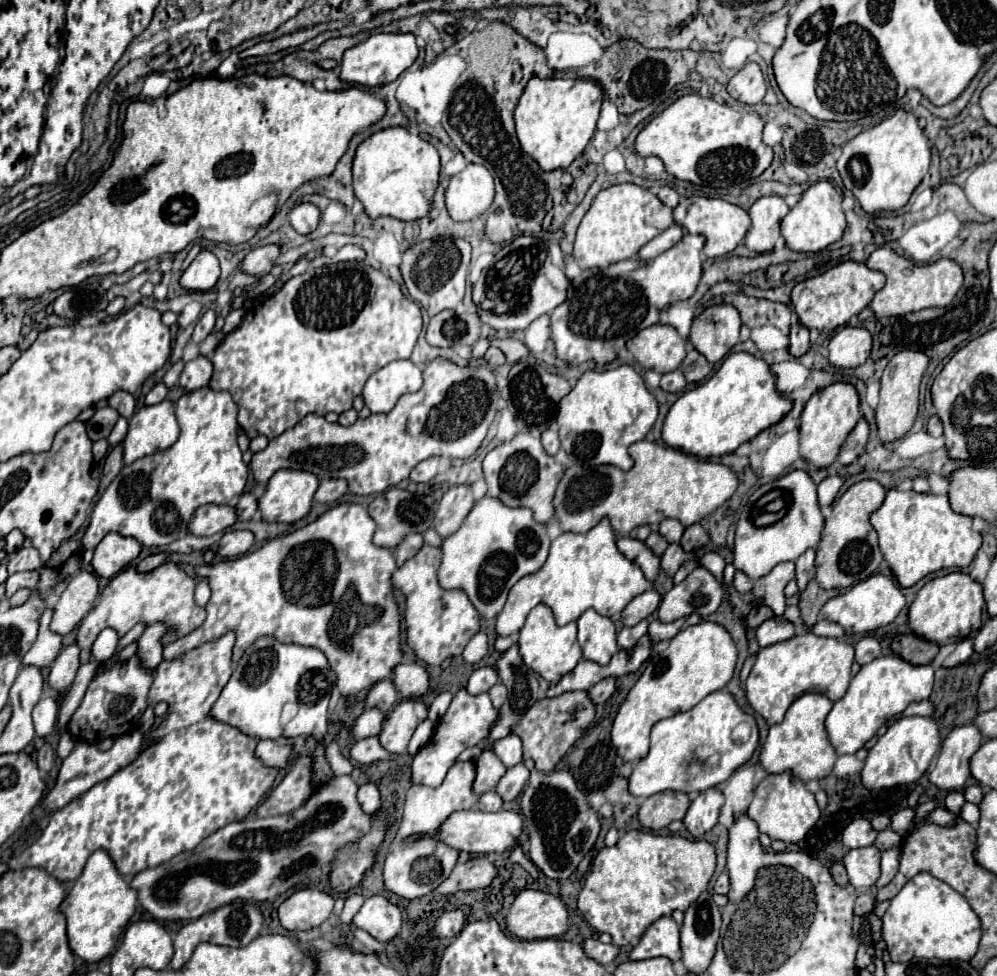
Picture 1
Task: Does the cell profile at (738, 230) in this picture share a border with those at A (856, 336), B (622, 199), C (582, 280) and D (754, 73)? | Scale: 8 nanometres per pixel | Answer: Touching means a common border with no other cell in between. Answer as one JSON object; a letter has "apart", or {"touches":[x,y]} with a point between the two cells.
{"A":"apart","B":{"touches":[673,216]},"C":{"touches":[704,242]},"D":"apart"}

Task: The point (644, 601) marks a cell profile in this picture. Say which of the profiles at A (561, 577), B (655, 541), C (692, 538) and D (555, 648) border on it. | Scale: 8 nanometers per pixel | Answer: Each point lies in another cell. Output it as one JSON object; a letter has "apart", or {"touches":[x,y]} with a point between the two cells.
{"A":{"touches":[632,599]},"B":"apart","C":"apart","D":"apart"}

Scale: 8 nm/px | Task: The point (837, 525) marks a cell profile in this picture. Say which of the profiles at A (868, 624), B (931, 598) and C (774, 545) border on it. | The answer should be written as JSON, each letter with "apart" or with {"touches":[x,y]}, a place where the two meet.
{"A":{"touches":[861,580]},"B":"apart","C":{"touches":[820,534]}}

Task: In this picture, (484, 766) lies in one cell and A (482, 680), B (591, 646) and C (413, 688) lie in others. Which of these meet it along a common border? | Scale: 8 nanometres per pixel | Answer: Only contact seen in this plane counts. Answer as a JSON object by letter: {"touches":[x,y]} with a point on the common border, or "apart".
{"A":"apart","B":"apart","C":"apart"}

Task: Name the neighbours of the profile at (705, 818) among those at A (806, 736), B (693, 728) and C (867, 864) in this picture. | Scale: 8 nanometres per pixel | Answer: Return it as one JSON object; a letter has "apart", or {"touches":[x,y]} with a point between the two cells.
{"A":"apart","B":{"touches":[705,789]},"C":"apart"}

